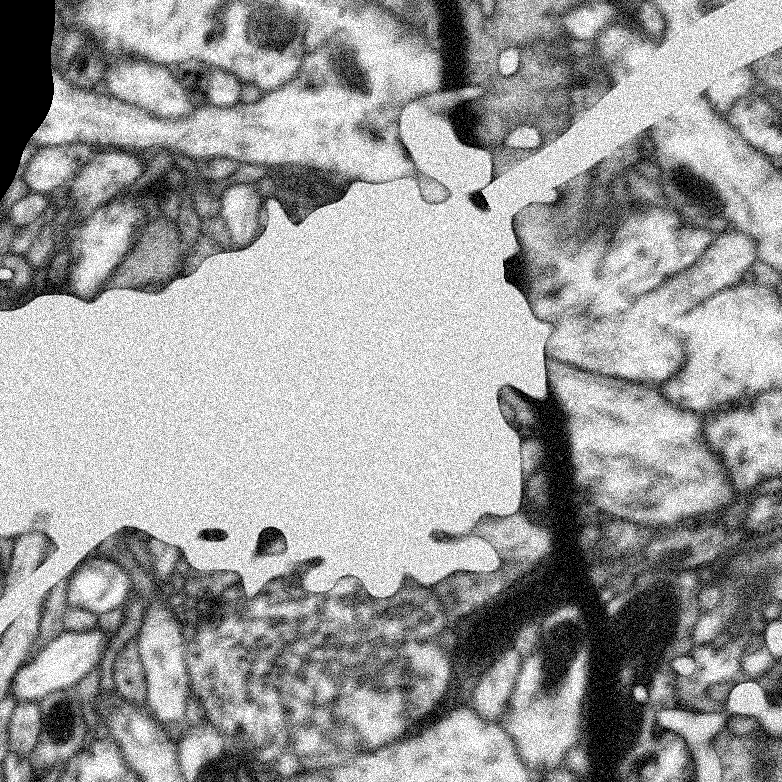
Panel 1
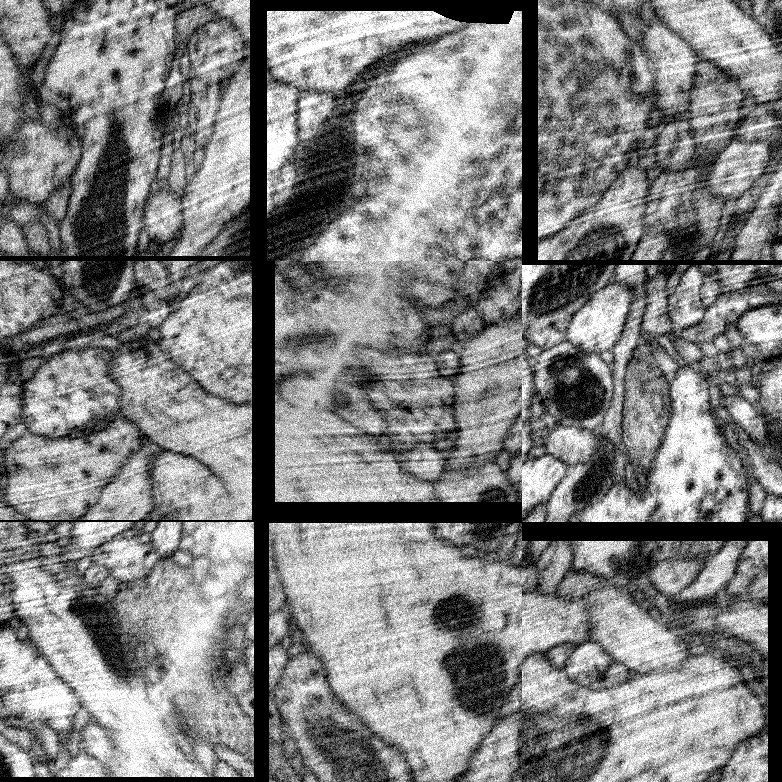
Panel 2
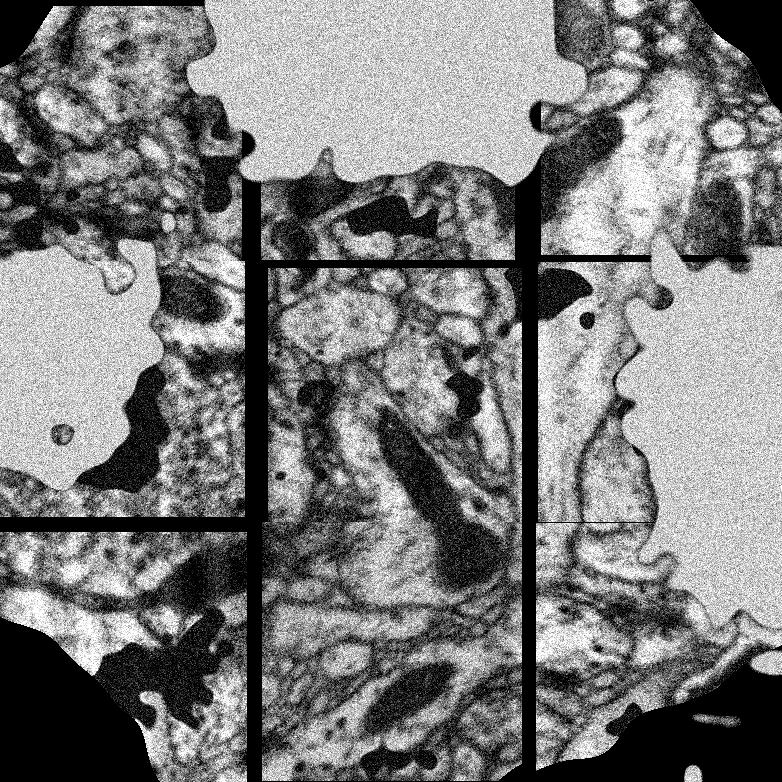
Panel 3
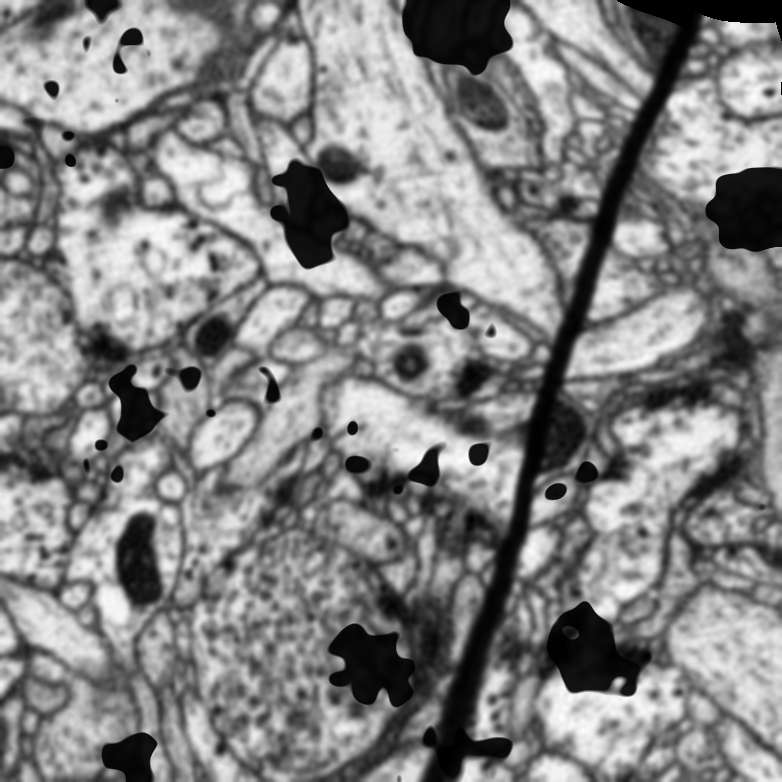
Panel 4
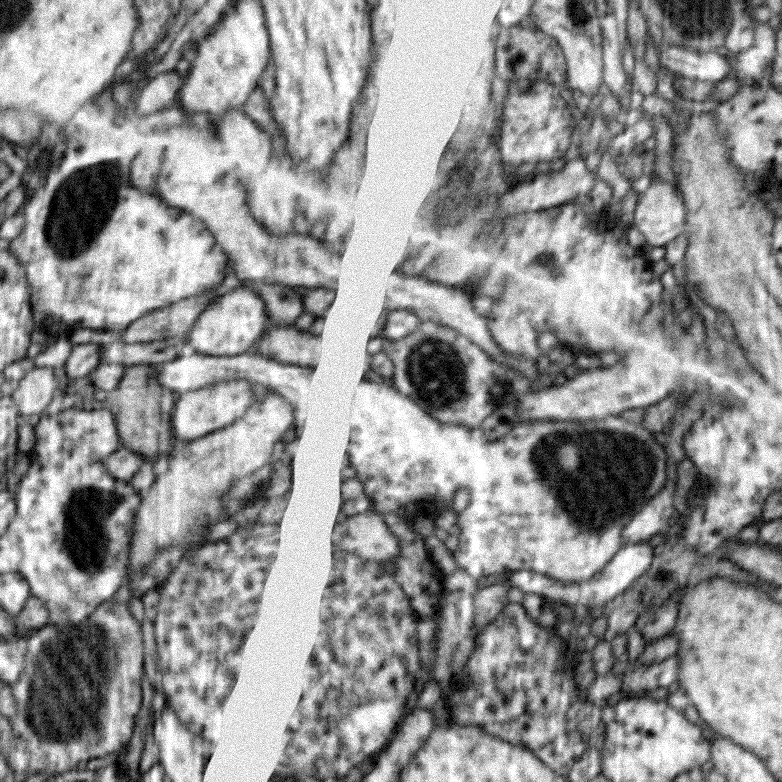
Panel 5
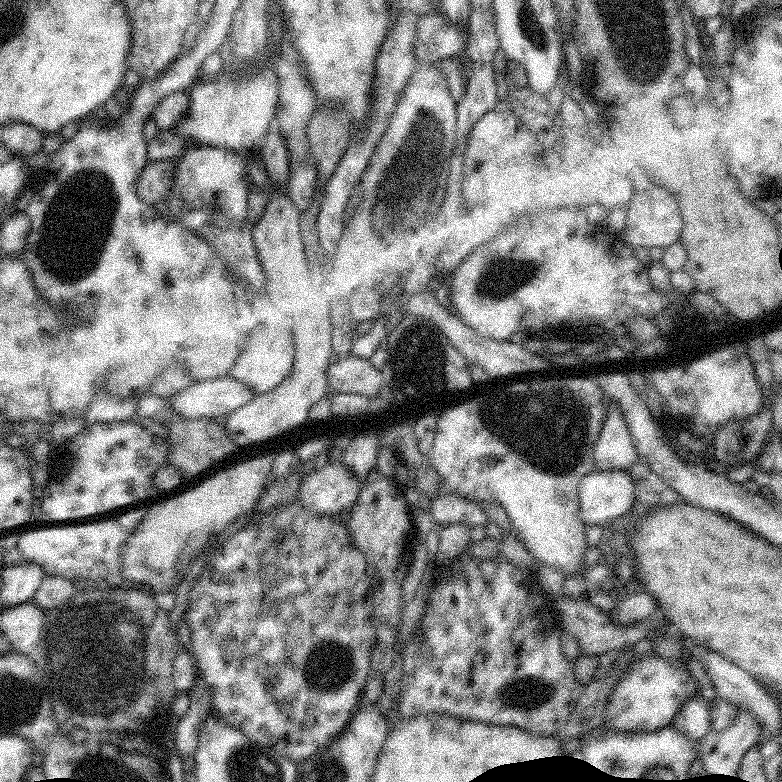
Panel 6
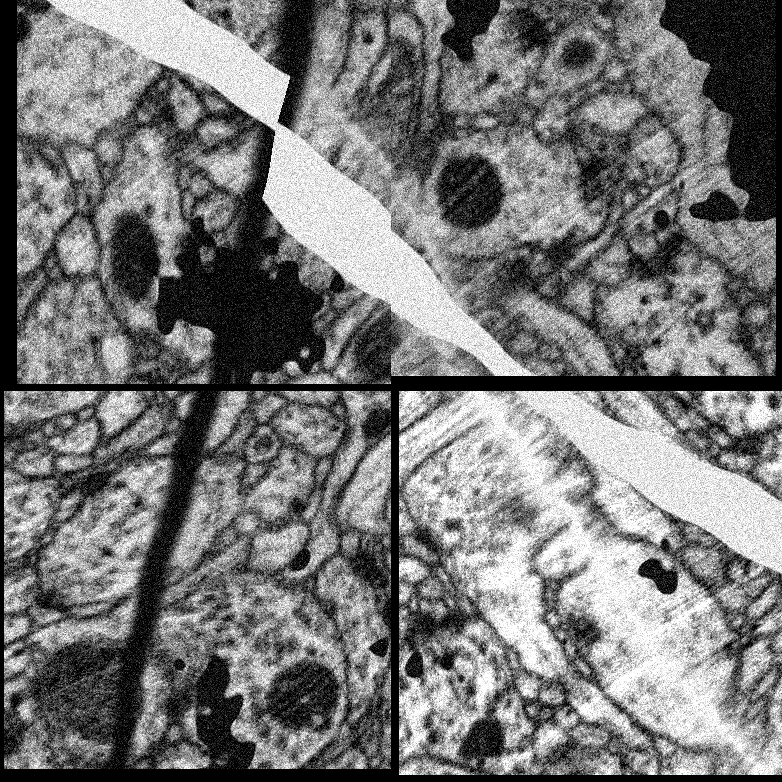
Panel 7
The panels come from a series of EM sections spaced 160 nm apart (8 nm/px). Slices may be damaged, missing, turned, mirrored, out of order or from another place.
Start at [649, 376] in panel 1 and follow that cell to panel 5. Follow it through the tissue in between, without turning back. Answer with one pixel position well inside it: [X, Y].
[567, 275]

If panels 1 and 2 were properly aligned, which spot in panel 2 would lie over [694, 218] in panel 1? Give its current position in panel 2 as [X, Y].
[99, 585]

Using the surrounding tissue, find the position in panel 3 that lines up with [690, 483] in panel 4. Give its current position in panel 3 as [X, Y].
[540, 669]

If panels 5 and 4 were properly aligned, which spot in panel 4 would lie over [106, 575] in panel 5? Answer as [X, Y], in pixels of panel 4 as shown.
[155, 587]

